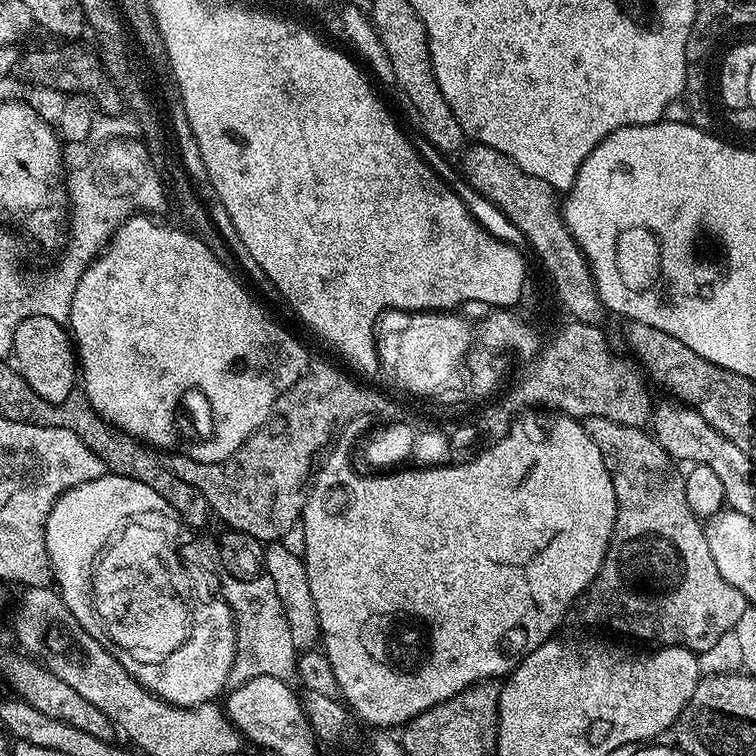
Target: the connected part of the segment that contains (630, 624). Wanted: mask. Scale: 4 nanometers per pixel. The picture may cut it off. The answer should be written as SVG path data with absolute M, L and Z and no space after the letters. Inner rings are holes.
M585 416L584 429L594 438L594 446L606 462L606 470L614 482L616 521L612 541L608 543L604 564L582 597L584 616L592 624L613 628L636 640L653 640L656 646L679 646L697 654L710 650L722 634L735 629L746 607L744 595L714 566L710 546L706 546L704 524L690 510L681 469L644 428L635 428L601 416Z

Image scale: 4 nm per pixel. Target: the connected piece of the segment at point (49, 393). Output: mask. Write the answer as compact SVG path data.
M45 315L27 316L15 328L12 356L17 371L39 397L55 404L71 399L78 358L71 335L61 321Z

